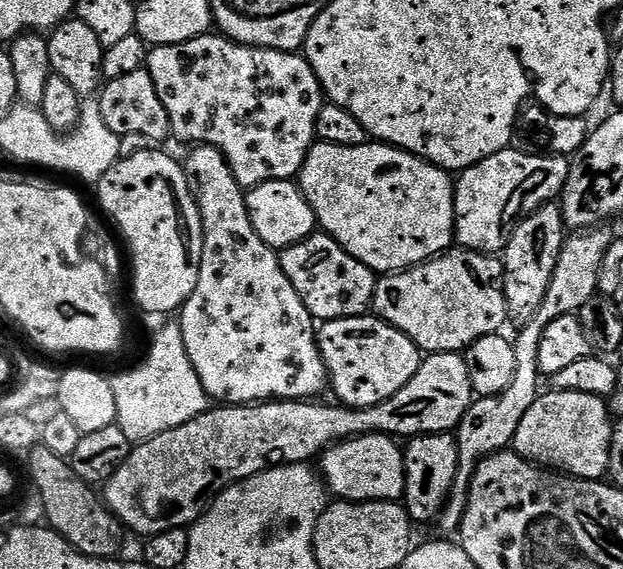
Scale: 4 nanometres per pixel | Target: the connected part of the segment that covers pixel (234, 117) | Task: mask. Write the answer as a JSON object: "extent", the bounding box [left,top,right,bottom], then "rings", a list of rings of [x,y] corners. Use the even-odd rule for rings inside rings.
{"extent":[146,34,324,190],"rings":[[[207,34],[197,36],[188,42],[179,44],[159,44],[149,49],[146,57],[146,66],[152,74],[152,83],[156,85],[156,94],[160,94],[160,102],[164,102],[164,110],[168,110],[168,122],[173,139],[183,140],[186,146],[207,144],[216,150],[220,150],[226,156],[228,166],[236,178],[236,182],[243,190],[249,190],[260,186],[269,180],[294,180],[298,171],[304,166],[304,158],[308,150],[316,143],[314,131],[316,130],[316,118],[320,114],[324,103],[324,93],[312,66],[306,61],[305,55],[298,52],[281,52],[280,50],[268,50],[267,48],[253,48],[247,44],[237,44],[221,34]]]}

